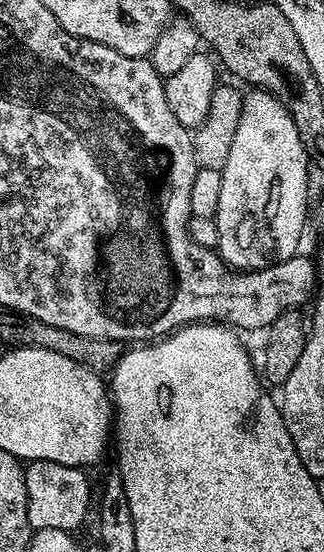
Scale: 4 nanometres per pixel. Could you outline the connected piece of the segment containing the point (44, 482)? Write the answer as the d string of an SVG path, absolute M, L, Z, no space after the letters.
M31 461L25 466L26 494L28 495L28 523L31 530L64 529L78 531L92 513L92 497L90 501L90 481L86 478L87 470L76 465L61 465L51 461Z

